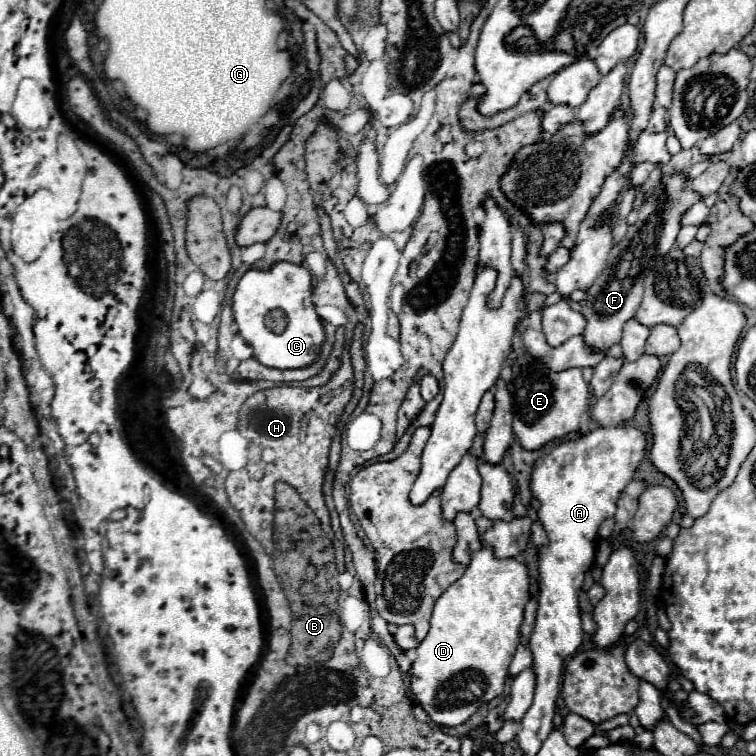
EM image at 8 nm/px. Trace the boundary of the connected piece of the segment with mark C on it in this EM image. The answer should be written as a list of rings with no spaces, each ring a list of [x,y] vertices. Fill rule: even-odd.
[[[279,262],[271,270],[249,270],[239,280],[237,290],[233,294],[235,322],[239,326],[239,334],[253,348],[255,358],[263,366],[295,370],[307,368],[317,360],[317,346],[323,346],[325,342],[325,328],[319,314],[315,312],[311,294],[311,274],[303,266],[291,262]],[[273,310],[281,310],[285,314],[287,324],[281,332],[273,332],[269,326],[269,314]]]

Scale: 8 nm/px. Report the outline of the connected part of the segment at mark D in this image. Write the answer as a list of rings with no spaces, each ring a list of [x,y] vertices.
[[[483,546],[473,554],[467,572],[453,582],[437,600],[431,630],[417,648],[417,658],[411,668],[411,692],[429,718],[439,726],[463,724],[471,714],[497,698],[507,680],[507,668],[519,646],[519,626],[523,622],[523,608],[529,602],[529,568],[519,558],[499,560],[491,548]]]

